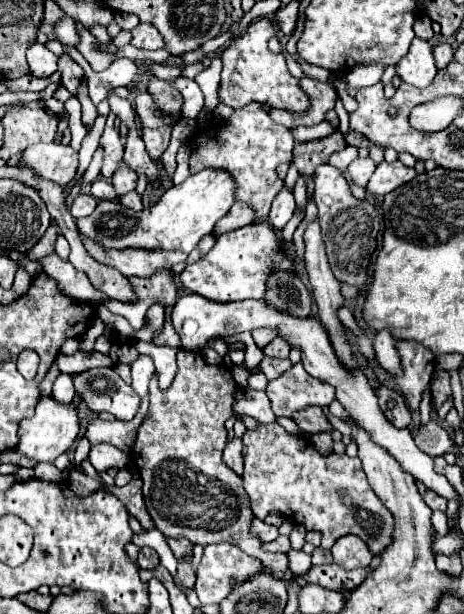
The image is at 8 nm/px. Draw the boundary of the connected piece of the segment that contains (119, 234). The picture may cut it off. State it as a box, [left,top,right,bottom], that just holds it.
[77,169,233,253]

